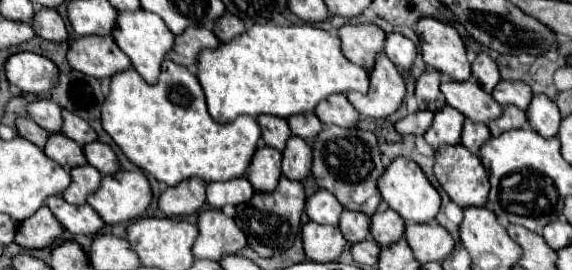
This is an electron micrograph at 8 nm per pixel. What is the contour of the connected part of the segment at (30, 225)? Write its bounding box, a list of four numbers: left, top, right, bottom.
[16,206,64,250]

